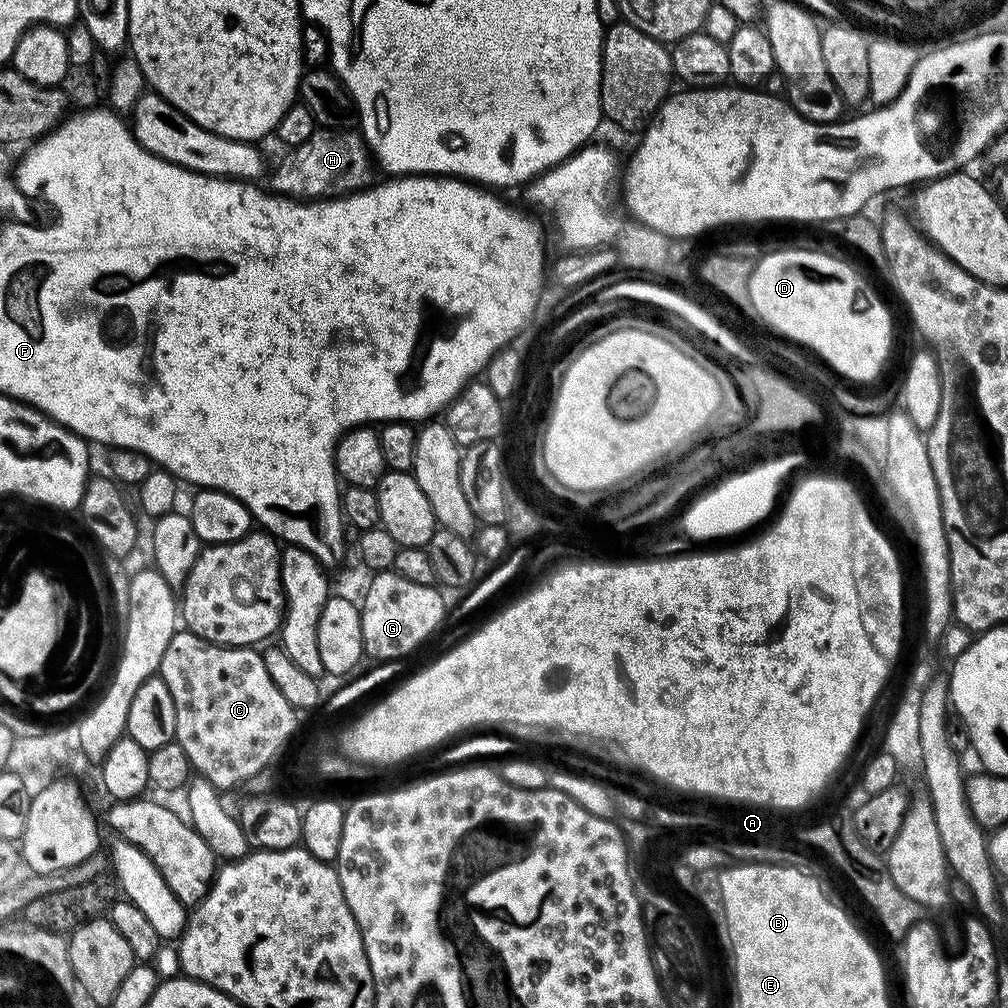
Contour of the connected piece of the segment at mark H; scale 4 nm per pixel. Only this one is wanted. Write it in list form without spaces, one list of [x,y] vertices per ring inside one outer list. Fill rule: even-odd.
[[[318,130],[302,146],[287,151],[270,178],[269,189],[277,195],[299,200],[333,199],[363,191],[375,183],[376,171],[363,135],[353,132]]]

